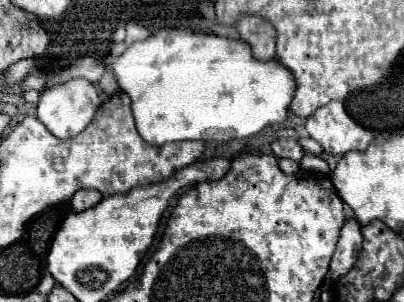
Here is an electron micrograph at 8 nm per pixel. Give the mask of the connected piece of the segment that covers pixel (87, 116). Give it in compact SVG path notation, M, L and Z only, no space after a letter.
M71 79L63 85L55 85L51 89L45 89L41 93L39 105L37 105L37 119L59 139L71 139L75 135L79 135L93 119L97 107L101 105L99 93L93 87L93 83L89 83L87 79Z

